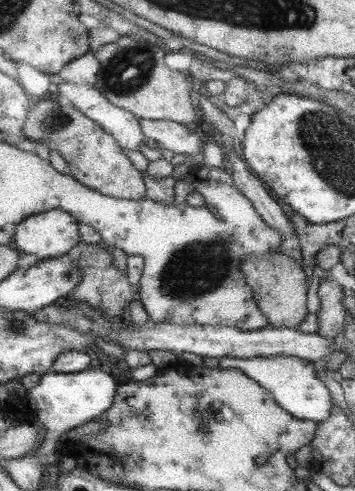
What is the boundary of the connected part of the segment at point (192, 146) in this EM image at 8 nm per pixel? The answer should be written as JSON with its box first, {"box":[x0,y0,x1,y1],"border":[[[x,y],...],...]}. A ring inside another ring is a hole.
{"box":[140,119,203,154],"border":[[[140,119],[140,124],[147,139],[153,138],[161,149],[167,148],[174,154],[195,154],[203,146],[203,140],[195,134],[193,127],[169,120]]]}

